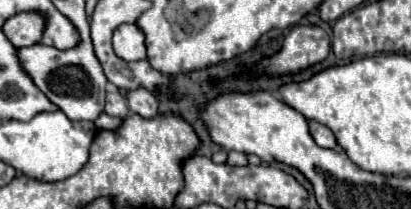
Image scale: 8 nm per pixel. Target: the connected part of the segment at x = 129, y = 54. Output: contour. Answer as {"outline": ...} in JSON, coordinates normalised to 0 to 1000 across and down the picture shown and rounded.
{"outline":[[[294,120],[275,158],[275,234],[304,292],[353,282],[353,187],[333,120]]]}

